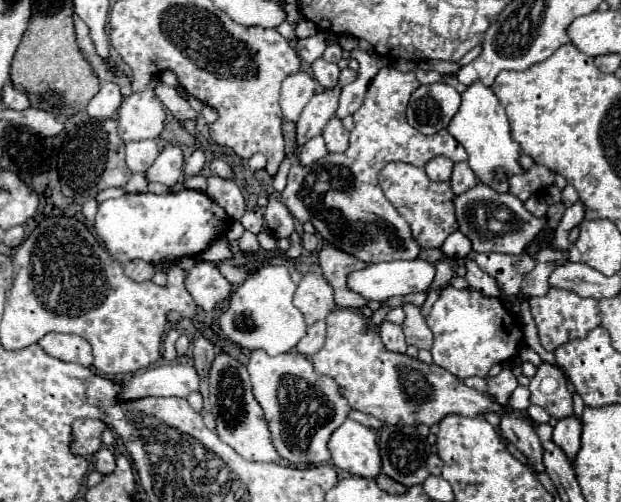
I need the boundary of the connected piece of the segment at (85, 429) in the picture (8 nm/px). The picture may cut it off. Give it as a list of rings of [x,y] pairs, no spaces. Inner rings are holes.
[[[76,419],[72,423],[70,451],[78,457],[88,457],[100,449],[100,433],[106,429],[104,421],[98,419]]]

